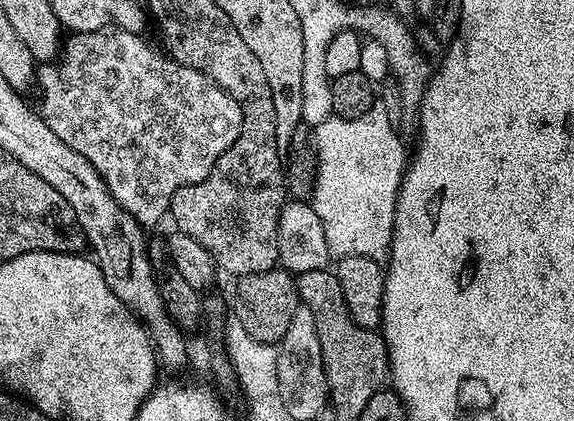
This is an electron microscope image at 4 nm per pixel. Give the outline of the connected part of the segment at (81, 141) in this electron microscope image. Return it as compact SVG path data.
M116 28L92 30L86 34L70 33L64 39L59 60L44 63L36 71L35 91L37 90L38 104L36 103L36 105L39 107L41 119L49 125L51 132L55 132L55 136L59 136L59 140L63 140L63 144L75 148L75 152L79 152L79 156L87 156L87 160L91 160L95 172L99 172L99 176L103 176L111 196L115 196L117 203L136 222L140 222L146 228L152 228L161 217L169 214L169 205L175 192L184 186L203 181L211 172L215 160L219 160L219 156L223 156L223 152L227 152L227 148L231 148L231 144L235 144L241 127L241 109L226 90L219 89L207 76L203 76L198 70L192 70L190 66L181 66L162 53L160 49L152 50L143 39L141 34L132 34Z

